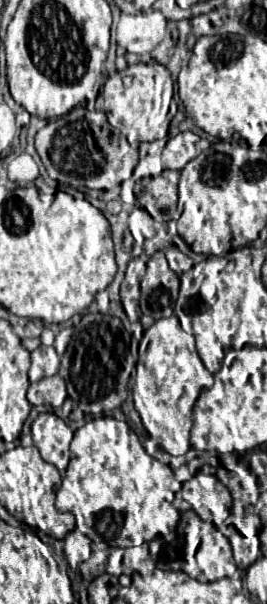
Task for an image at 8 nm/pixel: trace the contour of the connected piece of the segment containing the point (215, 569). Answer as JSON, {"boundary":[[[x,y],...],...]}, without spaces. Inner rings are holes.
{"boundary":[[[208,521],[202,523],[202,539],[194,561],[186,561],[184,569],[198,571],[198,581],[216,581],[237,571],[228,539]]]}

